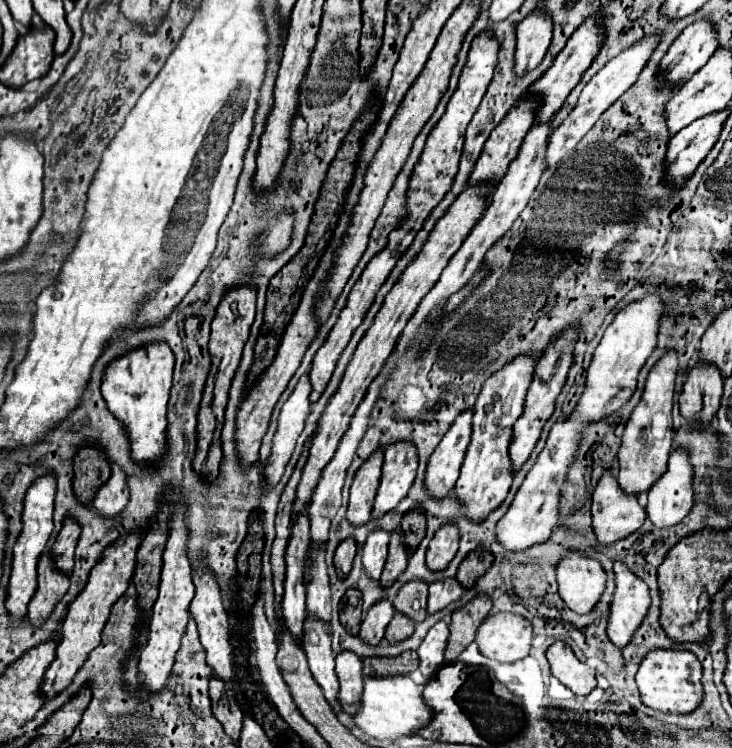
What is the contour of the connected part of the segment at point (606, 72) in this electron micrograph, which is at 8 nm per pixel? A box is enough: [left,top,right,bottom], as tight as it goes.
[546,31,662,165]

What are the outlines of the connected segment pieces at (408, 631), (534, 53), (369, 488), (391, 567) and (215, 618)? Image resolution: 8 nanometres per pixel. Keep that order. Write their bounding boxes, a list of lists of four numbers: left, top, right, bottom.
[[386,613,414,645],[516,7,552,75],[346,451,384,527],[380,533,408,587],[190,565,234,681]]

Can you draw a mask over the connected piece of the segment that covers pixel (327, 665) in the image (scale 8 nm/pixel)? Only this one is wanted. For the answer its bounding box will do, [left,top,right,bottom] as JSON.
[302,615,342,715]

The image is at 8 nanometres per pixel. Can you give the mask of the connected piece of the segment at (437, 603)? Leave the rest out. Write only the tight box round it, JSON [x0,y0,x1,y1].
[426,579,462,613]

